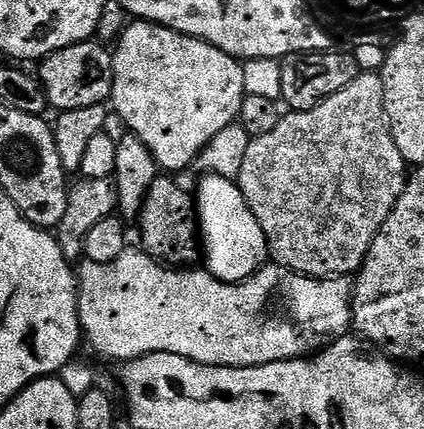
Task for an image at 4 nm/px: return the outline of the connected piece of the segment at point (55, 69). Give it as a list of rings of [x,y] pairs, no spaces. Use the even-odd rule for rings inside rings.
[[[99,41],[75,43],[66,49],[58,49],[53,55],[46,56],[39,67],[38,78],[53,112],[87,109],[90,105],[107,104],[112,98],[112,51]]]

